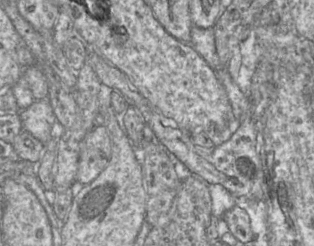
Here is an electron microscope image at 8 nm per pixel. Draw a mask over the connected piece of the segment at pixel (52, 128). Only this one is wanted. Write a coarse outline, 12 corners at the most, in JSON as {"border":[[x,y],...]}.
{"border":[[48,97],[19,112],[22,130],[43,144],[66,131]]}

